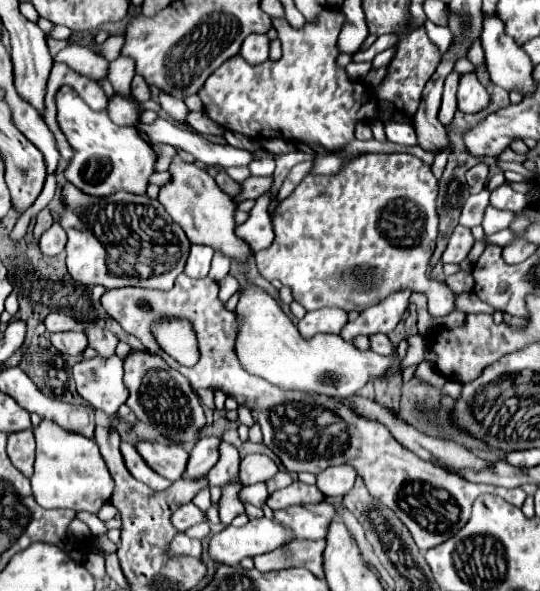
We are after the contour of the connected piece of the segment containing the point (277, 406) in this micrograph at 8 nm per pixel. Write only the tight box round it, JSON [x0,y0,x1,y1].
[101,273,523,551]

